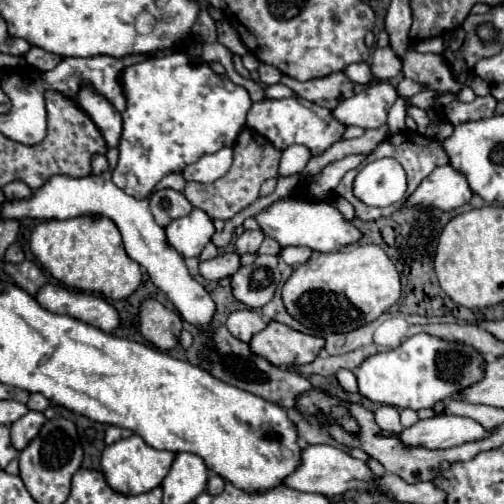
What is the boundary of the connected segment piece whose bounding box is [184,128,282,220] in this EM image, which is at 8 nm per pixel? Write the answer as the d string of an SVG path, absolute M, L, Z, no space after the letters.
M244 128L240 132L240 136L236 138L236 144L232 146L234 152L234 162L230 166L230 170L218 178L212 184L198 184L198 182L188 182L184 188L184 196L190 200L190 204L194 208L204 210L212 220L220 218L220 220L228 220L234 214L238 214L240 210L244 210L246 206L250 206L260 192L260 184L268 178L278 178L278 162L282 152L272 146L272 142L268 142L262 134L258 134L252 128Z

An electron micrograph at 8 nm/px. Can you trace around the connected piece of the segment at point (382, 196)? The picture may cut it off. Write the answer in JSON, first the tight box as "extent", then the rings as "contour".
{"extent":[354,158,406,206],"contour":[[[394,158],[372,160],[354,178],[354,196],[366,206],[402,202],[406,190],[406,172]]]}

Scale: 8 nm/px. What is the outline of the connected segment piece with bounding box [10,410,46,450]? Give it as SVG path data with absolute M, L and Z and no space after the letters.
M30 410L26 416L16 420L10 426L10 438L12 438L12 444L16 446L16 450L22 450L40 432L40 426L44 422L46 422L44 414L36 412L36 410Z

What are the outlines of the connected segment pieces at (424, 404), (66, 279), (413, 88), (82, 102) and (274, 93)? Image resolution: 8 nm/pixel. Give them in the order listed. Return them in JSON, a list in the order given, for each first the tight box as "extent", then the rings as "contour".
[{"extent":[356,334,484,408],"contour":[[[416,334],[390,352],[380,352],[366,358],[356,370],[358,392],[376,404],[390,404],[396,408],[432,408],[436,402],[456,398],[456,394],[480,380],[484,374],[484,358],[472,346],[458,342],[444,342],[430,334]]]},{"extent":[30,216,142,300],"contour":[[[104,216],[40,222],[30,236],[30,250],[56,280],[80,292],[96,292],[108,300],[124,300],[132,296],[142,282],[140,266],[128,258],[120,230]]]},{"extent":[396,78,426,94],"contour":[[[402,78],[398,84],[396,84],[396,92],[398,94],[418,94],[420,90],[426,90],[422,84],[410,80],[410,78]]]},{"extent":[76,88,122,148],"contour":[[[88,88],[80,90],[80,94],[76,96],[76,102],[94,120],[94,124],[100,128],[102,136],[106,138],[106,144],[110,148],[118,146],[120,134],[122,134],[120,112],[106,98],[100,98],[100,94],[96,94],[94,90],[88,90]]]},{"extent":[266,84,296,98],"contour":[[[272,84],[266,88],[266,98],[288,98],[288,96],[296,96],[296,92],[284,84]]]}]

